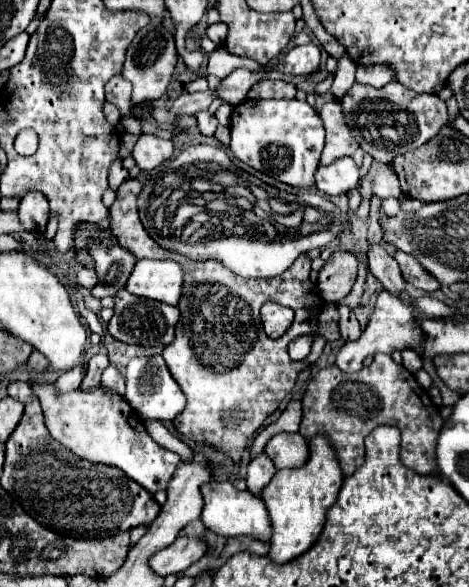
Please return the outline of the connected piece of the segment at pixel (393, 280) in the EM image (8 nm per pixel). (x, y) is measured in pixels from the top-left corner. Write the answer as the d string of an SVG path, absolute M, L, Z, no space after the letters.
M371 244L369 250L371 250L369 272L385 286L385 290L395 292L397 296L409 298L409 296L403 292L405 282L403 282L403 276L401 276L401 270L399 270L395 258L393 258L381 244Z

